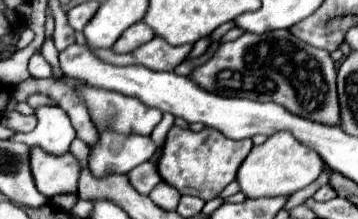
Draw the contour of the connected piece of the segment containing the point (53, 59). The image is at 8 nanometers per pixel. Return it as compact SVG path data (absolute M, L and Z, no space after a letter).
M48 38L48 40L44 42L44 46L42 46L42 56L44 56L44 58L50 62L52 70L56 70L56 78L64 76L64 72L60 70L60 64L58 64L58 50L54 48L54 42L52 42L52 38Z

